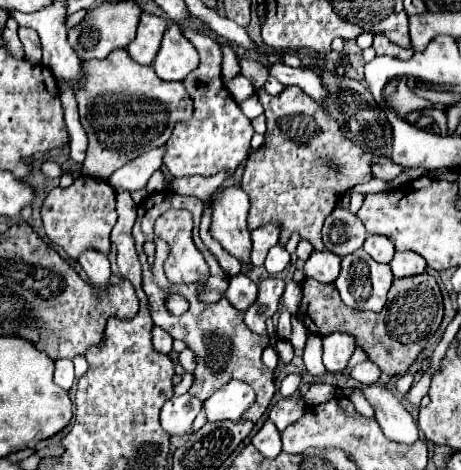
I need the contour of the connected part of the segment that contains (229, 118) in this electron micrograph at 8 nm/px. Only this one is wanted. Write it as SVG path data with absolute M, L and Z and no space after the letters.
M186 28L184 36L196 46L200 52L200 66L186 76L184 84L188 94L194 100L194 116L190 122L176 124L176 130L168 144L164 144L164 166L172 176L214 176L218 172L226 172L232 176L240 164L250 156L250 140L254 136L254 128L250 118L246 118L236 104L236 100L228 94L222 82L222 50L220 44L210 36L196 30Z

